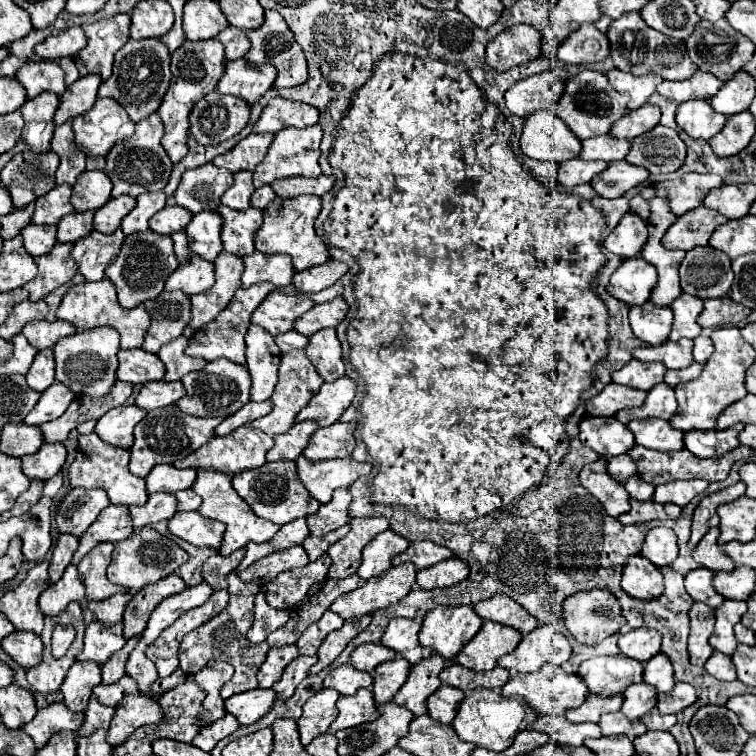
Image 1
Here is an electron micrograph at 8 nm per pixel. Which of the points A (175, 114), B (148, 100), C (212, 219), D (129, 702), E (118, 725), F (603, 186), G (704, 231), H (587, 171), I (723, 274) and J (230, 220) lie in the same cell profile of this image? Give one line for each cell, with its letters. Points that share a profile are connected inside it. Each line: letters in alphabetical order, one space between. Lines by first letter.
A
B
C
D E
F
G
H
I
J

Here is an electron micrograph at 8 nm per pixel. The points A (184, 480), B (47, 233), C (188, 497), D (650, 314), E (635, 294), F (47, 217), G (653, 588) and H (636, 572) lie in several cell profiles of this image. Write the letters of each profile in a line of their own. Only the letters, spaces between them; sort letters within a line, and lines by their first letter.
A
B
C
D
E
F
G H

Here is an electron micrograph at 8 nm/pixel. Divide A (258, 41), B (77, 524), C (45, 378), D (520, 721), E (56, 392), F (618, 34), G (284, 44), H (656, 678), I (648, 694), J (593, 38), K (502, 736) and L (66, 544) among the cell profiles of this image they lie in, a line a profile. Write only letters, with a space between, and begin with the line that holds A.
A G
B
C
D K
E
F
H
I
J
L

